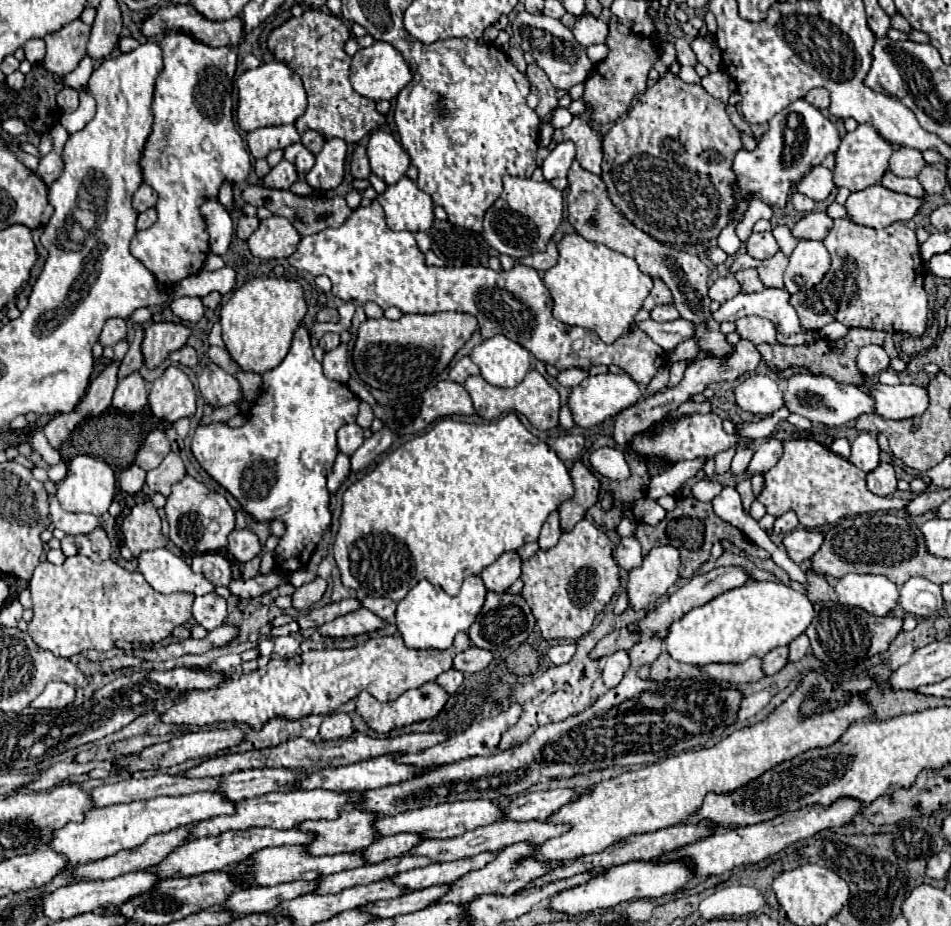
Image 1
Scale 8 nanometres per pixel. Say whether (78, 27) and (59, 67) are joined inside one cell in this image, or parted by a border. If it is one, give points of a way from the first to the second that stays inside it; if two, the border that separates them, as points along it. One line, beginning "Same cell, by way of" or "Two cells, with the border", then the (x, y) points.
Same cell, by way of (68, 48)

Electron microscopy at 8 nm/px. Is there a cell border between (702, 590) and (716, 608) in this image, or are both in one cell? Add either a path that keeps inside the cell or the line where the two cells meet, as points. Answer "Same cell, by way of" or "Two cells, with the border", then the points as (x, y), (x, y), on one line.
Two cells, with the border (676, 621), (683, 617), (685, 613), (691, 611), (691, 609), (705, 605), (705, 603), (714, 599), (717, 595), (747, 583)

